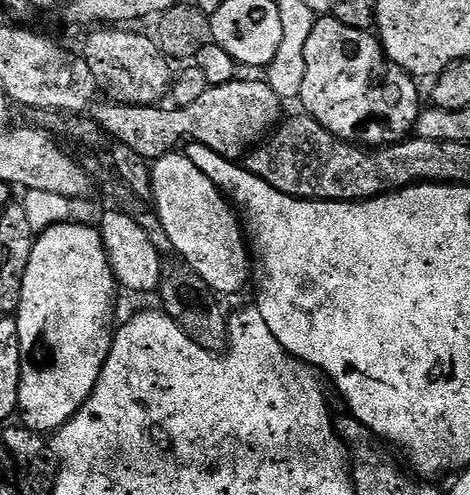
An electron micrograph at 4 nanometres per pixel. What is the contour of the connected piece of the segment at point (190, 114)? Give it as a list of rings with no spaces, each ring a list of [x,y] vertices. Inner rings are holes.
[[[239,79],[209,86],[201,98],[184,106],[164,109],[162,105],[125,105],[109,101],[106,105],[93,104],[88,115],[107,136],[109,134],[115,142],[127,145],[147,161],[158,160],[171,152],[177,146],[176,139],[182,137],[200,142],[216,154],[236,161],[279,124],[284,108],[267,80]]]

